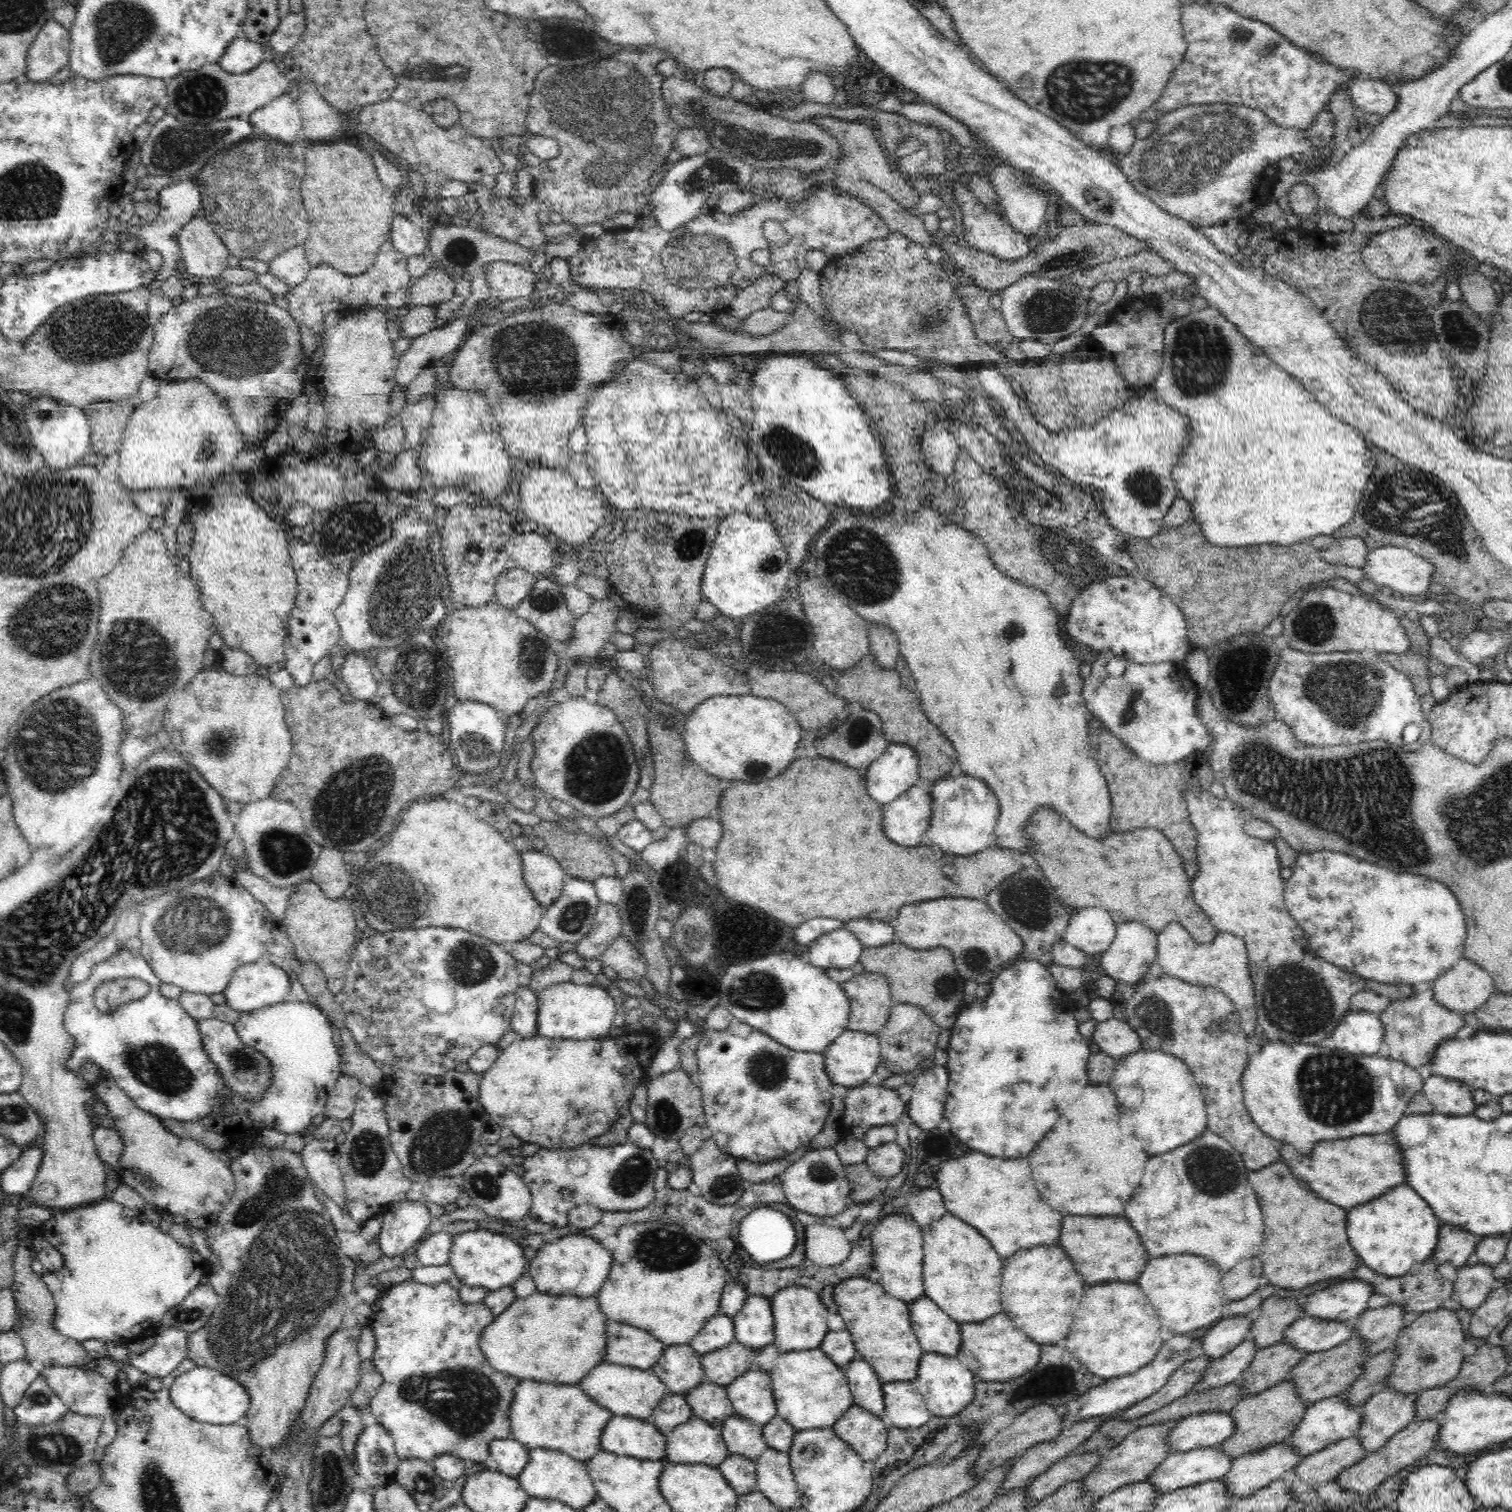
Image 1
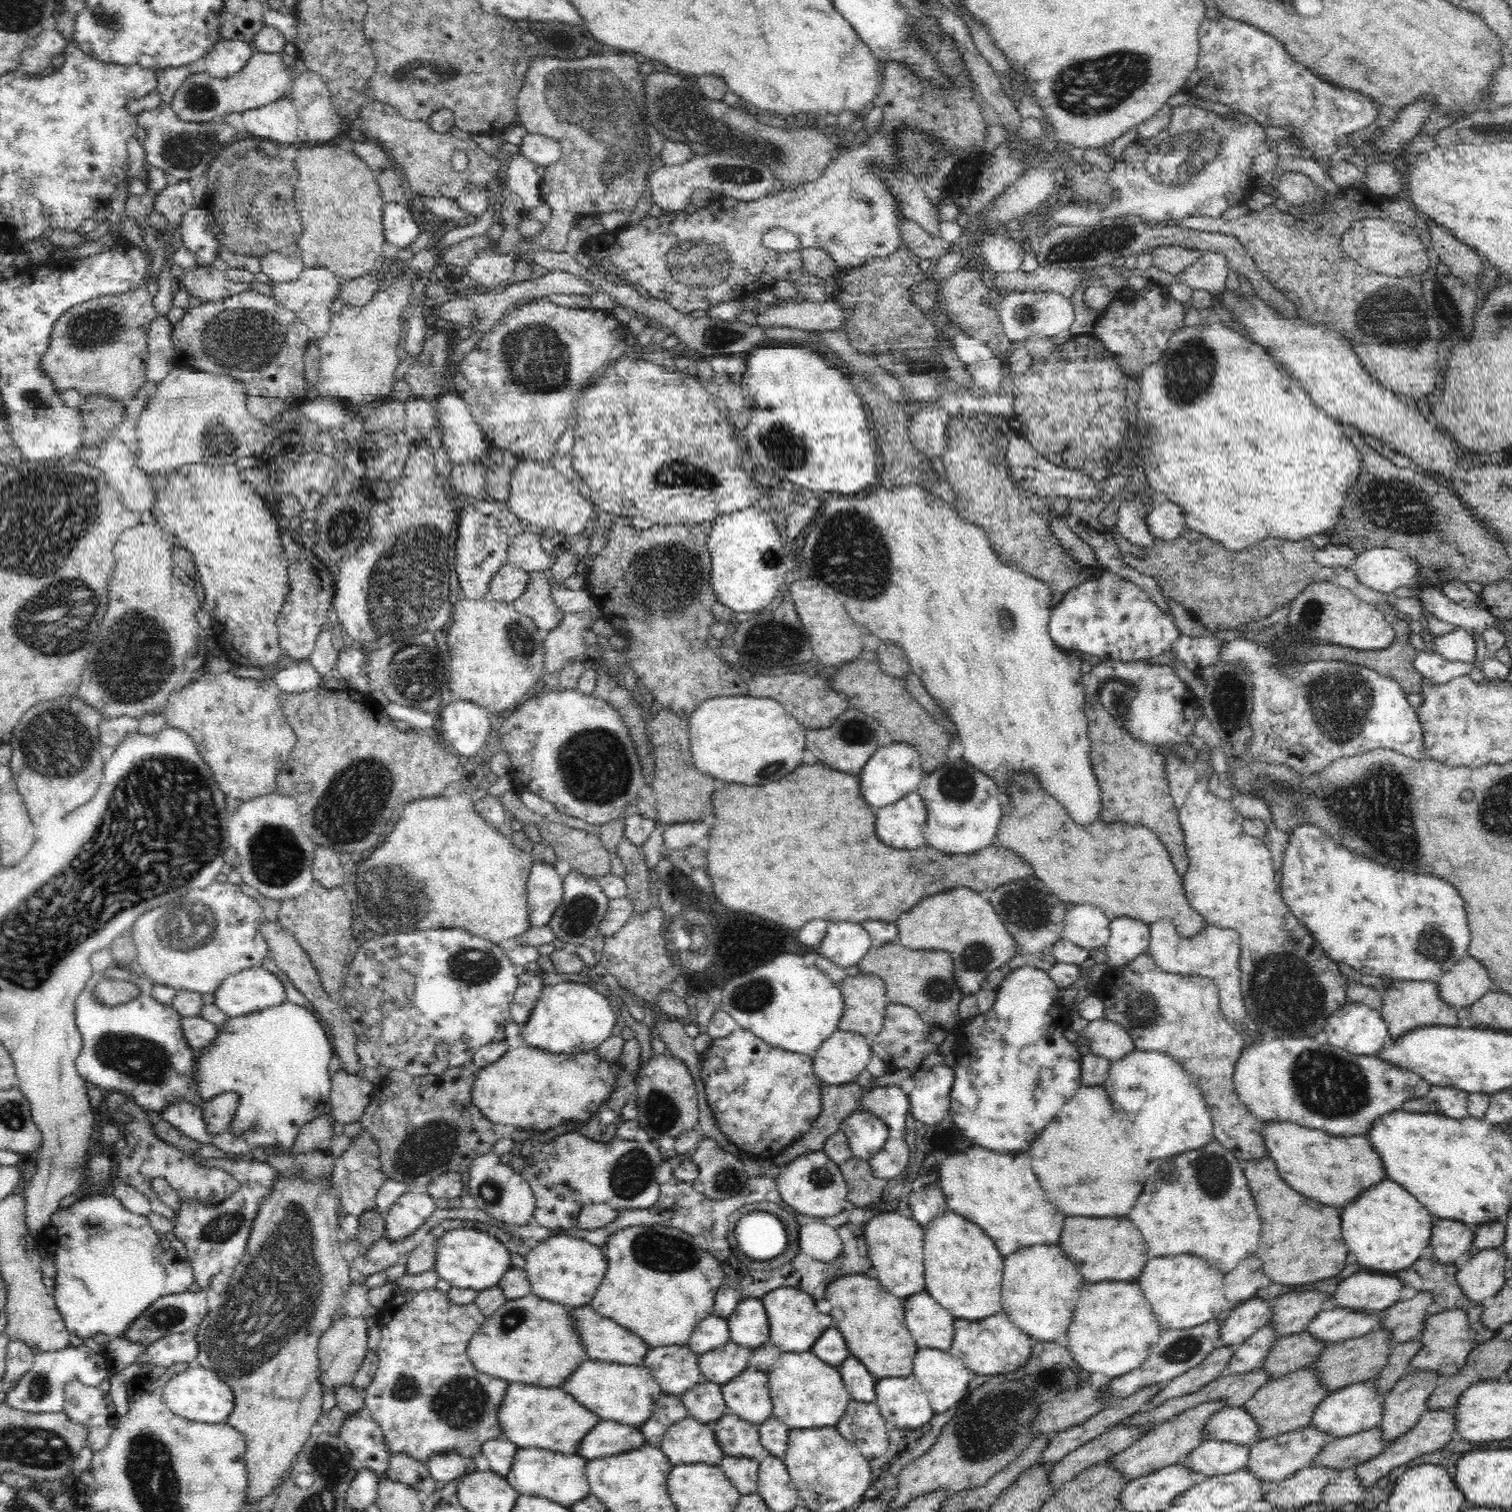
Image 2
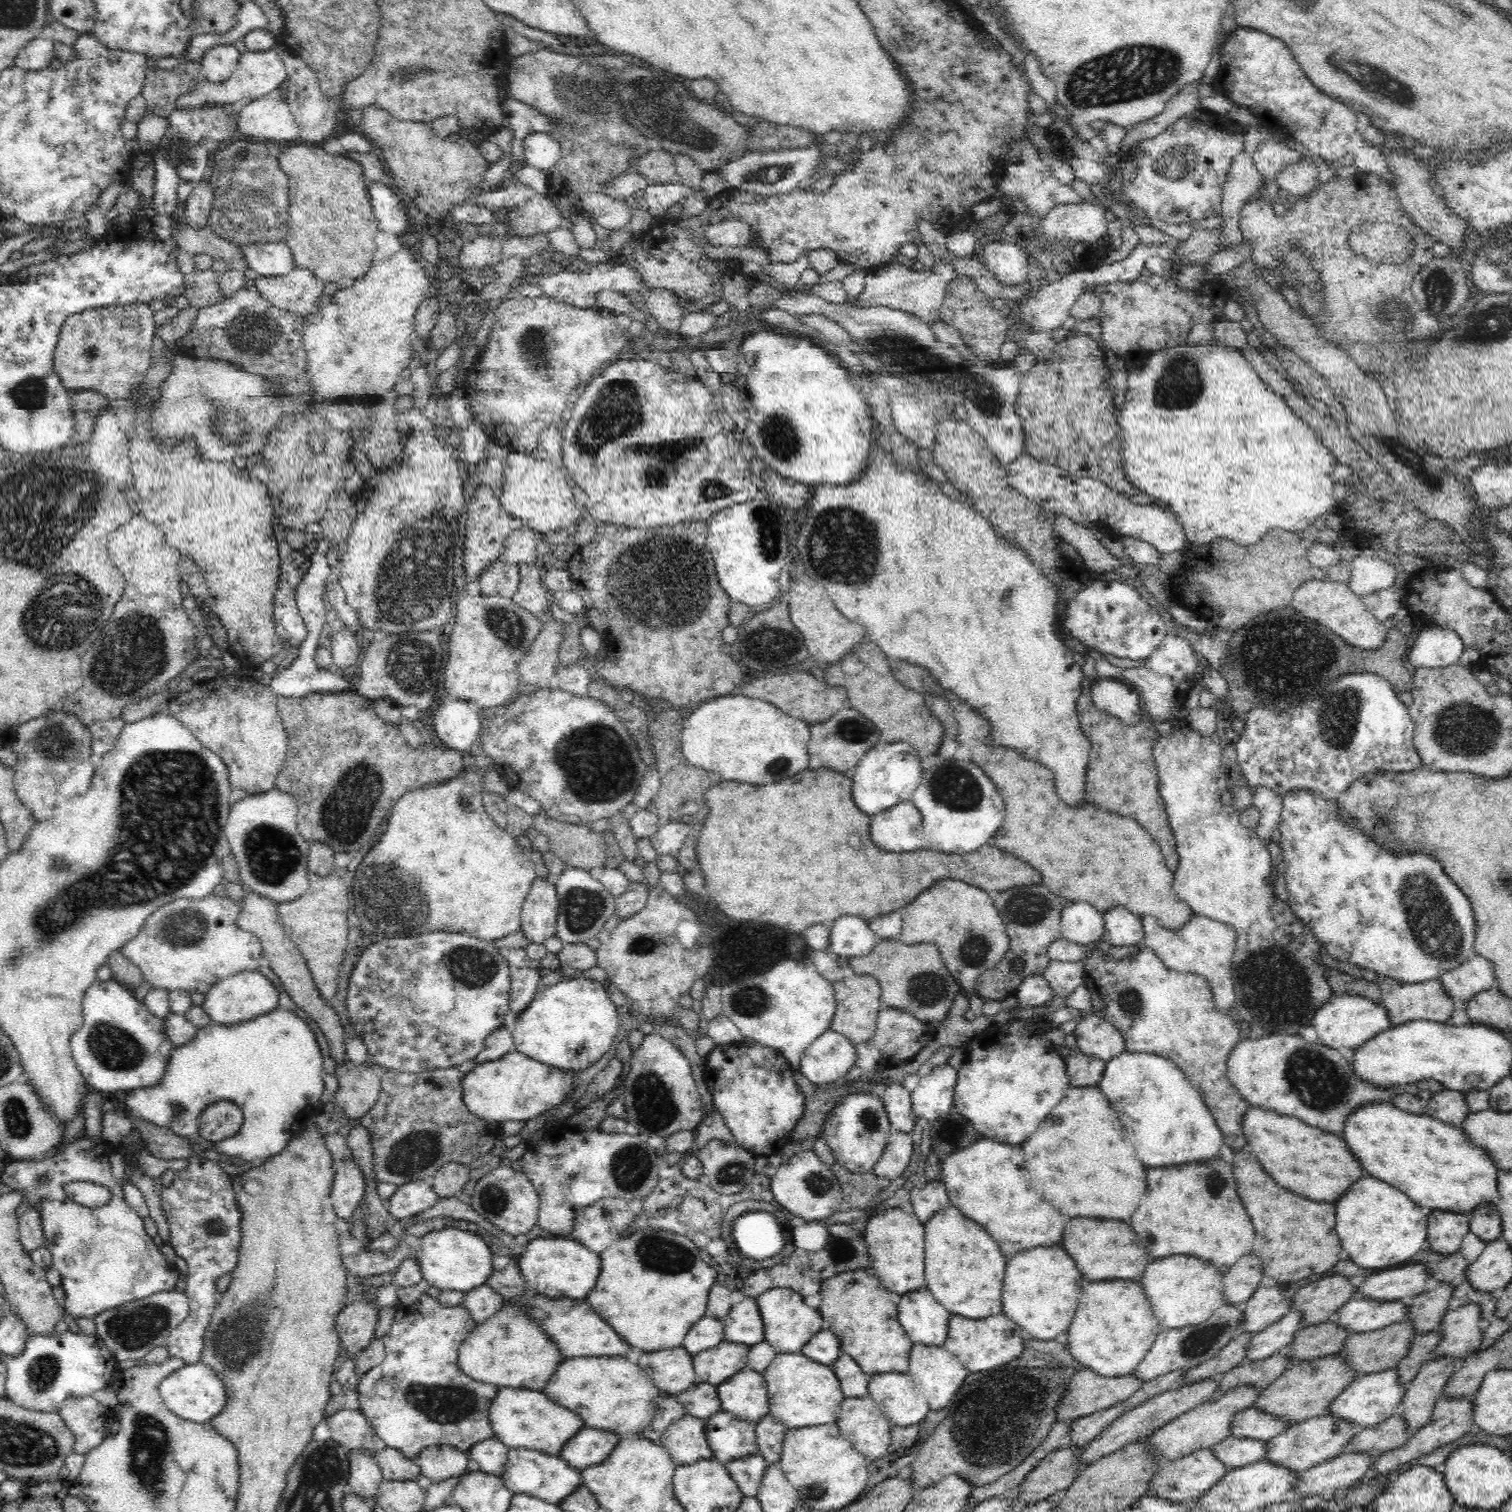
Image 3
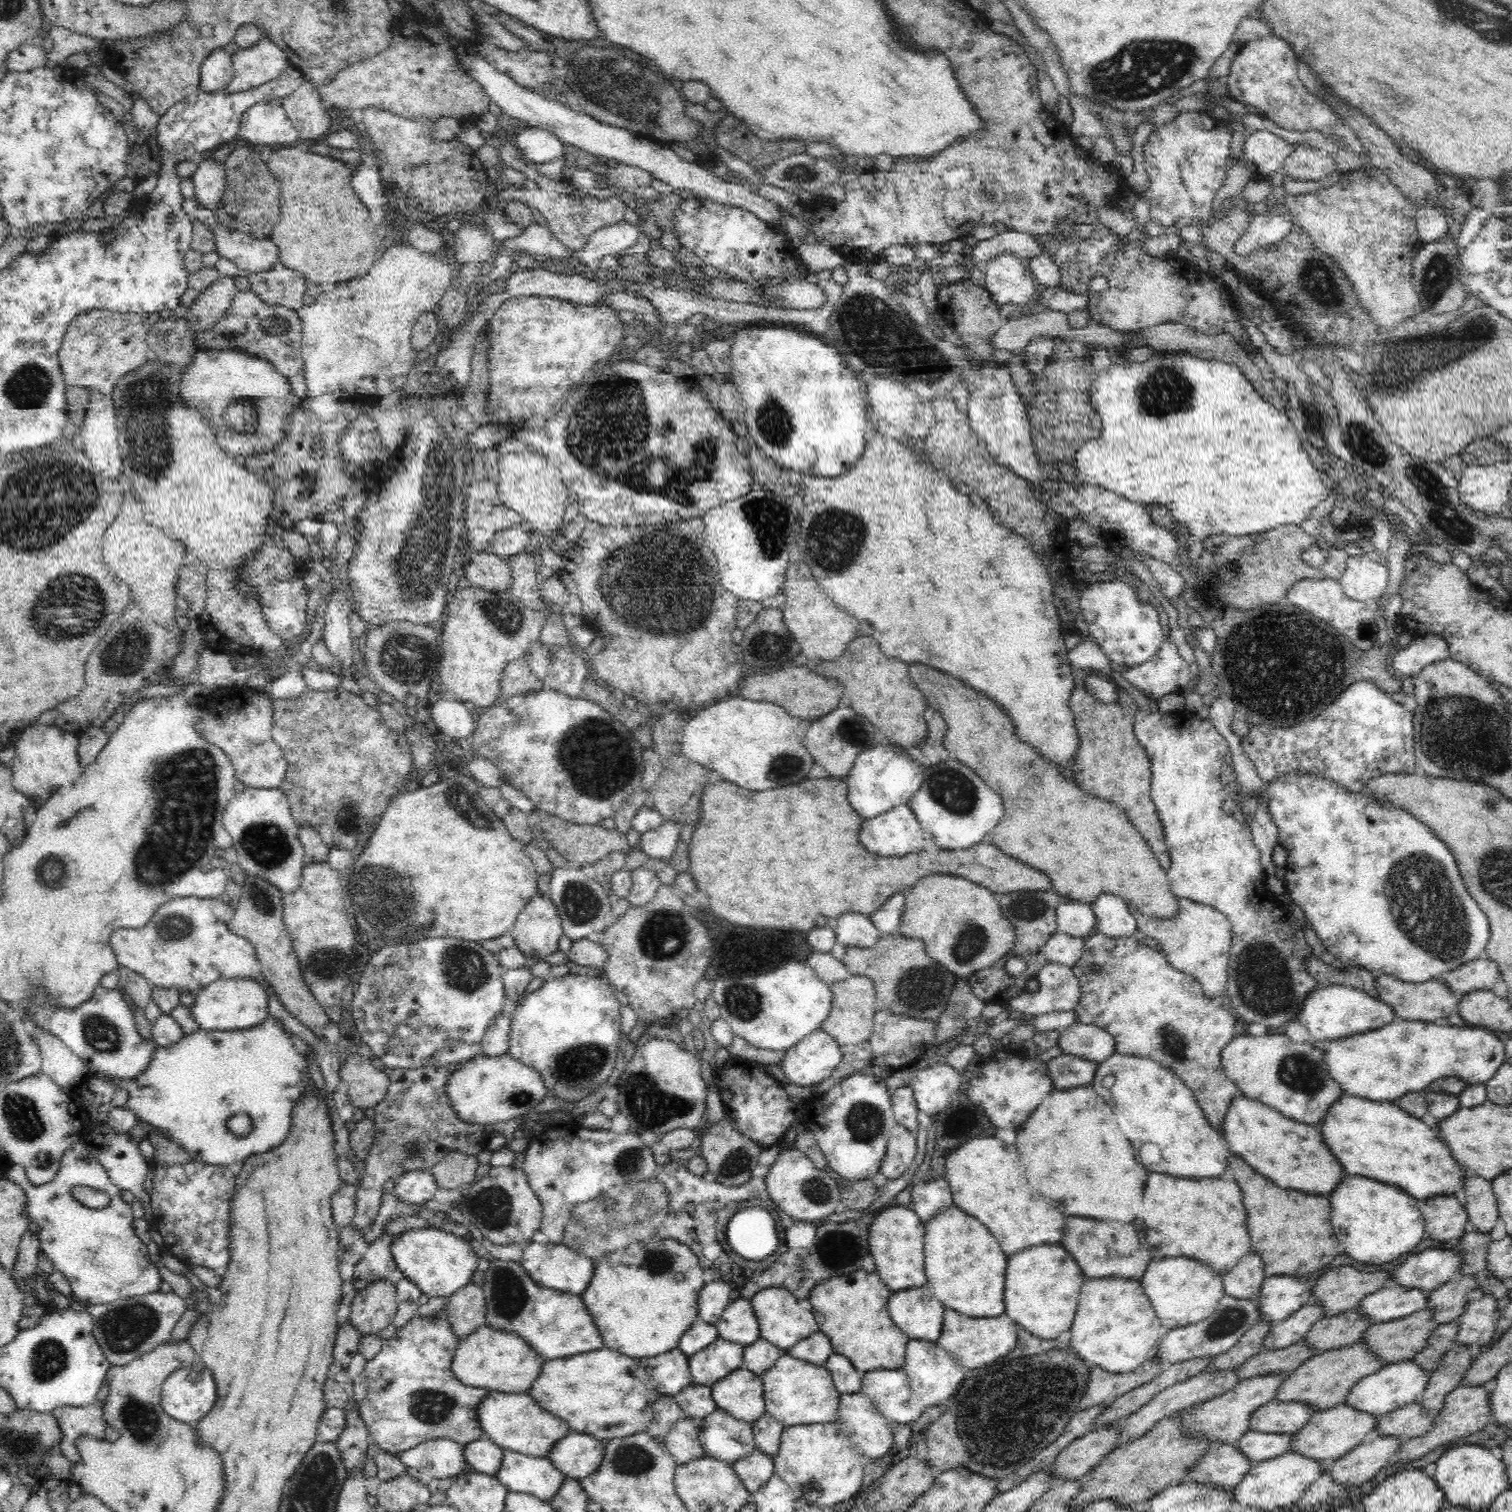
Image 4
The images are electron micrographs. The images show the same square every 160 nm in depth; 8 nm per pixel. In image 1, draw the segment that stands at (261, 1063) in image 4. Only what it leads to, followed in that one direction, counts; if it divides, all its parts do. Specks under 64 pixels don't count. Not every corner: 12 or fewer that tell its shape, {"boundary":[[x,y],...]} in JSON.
{"boundary":[[312,1002],[242,1013],[240,1040],[270,1058],[258,1100],[232,1091],[196,1120],[226,1142],[303,1134],[342,1074]]}

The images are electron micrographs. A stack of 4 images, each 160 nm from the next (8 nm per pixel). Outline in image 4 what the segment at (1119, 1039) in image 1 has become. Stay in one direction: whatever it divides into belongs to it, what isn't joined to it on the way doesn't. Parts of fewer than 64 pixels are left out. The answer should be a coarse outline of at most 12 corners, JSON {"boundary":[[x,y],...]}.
{"boundary":[[1074,1023],[1058,1038],[1063,1054],[1104,1062],[1117,1052],[1104,1028]]}

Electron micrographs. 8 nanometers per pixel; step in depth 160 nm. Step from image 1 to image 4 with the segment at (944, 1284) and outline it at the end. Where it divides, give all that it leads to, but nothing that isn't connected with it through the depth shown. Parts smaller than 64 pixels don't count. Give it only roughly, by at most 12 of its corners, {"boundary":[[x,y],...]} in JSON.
{"boundary":[[956,1205],[926,1224],[932,1294],[977,1319],[1005,1313],[1008,1256]]}

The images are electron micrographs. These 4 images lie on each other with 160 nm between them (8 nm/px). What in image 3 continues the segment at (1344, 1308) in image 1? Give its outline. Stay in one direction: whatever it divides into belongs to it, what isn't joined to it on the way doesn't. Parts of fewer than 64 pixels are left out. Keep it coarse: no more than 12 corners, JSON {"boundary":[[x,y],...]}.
{"boundary":[[1424,1265],[1368,1276],[1356,1293],[1410,1305],[1426,1290]]}

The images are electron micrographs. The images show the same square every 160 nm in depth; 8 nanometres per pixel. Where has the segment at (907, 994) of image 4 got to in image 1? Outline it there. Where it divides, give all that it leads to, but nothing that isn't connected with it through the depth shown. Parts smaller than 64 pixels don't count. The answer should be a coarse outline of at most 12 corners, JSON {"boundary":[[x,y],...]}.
{"boundary":[[895,941],[866,948],[866,971],[885,975],[894,1003],[950,1029],[965,980],[952,951]]}

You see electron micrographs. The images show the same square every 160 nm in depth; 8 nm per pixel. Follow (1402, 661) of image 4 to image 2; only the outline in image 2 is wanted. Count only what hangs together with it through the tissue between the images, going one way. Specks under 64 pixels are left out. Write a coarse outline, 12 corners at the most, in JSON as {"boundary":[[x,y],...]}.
{"boundary":[[1462,628],[1434,636],[1434,652],[1475,664],[1477,640]]}

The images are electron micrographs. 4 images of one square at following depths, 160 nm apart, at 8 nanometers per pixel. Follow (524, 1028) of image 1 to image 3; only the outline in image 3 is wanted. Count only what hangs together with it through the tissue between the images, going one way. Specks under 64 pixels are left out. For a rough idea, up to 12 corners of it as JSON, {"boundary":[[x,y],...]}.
{"boundary":[[509,967],[509,1009],[520,1014],[540,989],[539,970]]}

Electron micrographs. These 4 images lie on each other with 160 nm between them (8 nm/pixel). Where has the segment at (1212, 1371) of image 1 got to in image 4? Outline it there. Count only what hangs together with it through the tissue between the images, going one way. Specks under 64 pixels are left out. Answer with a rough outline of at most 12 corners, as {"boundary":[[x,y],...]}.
{"boundary":[[1311,1301],[1284,1322],[1273,1325],[1266,1349],[1303,1341],[1324,1317],[1324,1307]]}

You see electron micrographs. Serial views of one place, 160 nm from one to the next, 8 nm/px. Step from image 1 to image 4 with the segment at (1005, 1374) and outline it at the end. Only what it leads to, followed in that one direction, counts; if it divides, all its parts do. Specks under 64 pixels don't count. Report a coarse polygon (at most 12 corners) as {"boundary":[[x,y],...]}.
{"boundary":[[946,1308],[937,1343],[970,1370],[1016,1346],[1006,1313],[977,1319]]}

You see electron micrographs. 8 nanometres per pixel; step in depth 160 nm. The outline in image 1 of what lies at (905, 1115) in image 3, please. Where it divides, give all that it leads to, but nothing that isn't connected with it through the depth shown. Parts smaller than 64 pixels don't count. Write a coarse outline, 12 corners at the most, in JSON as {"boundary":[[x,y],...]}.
{"boundary":[[881,1084],[844,1093],[841,1134],[896,1124],[904,1101]]}

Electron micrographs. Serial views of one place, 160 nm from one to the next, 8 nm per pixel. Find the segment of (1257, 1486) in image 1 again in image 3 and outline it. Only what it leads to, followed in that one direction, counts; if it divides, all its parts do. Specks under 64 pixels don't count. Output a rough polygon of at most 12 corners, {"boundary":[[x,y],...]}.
{"boundary":[[1328,1413],[1267,1442],[1265,1460],[1302,1475],[1358,1430]]}

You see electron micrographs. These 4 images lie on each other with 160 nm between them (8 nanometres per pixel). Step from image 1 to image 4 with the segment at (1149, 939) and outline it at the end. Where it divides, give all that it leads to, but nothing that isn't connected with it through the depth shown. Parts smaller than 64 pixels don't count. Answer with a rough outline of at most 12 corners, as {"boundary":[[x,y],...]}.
{"boundary":[[1100,894],[1090,904],[1096,931],[1110,938],[1139,936],[1128,903]]}

